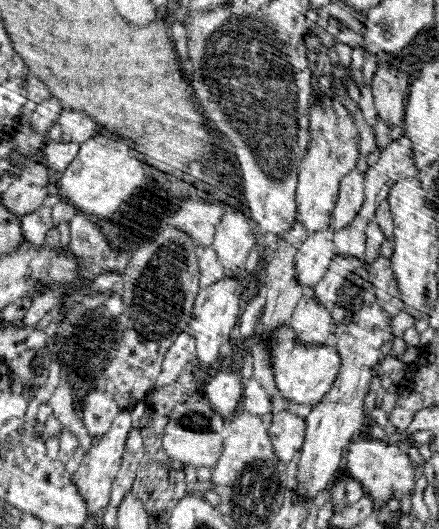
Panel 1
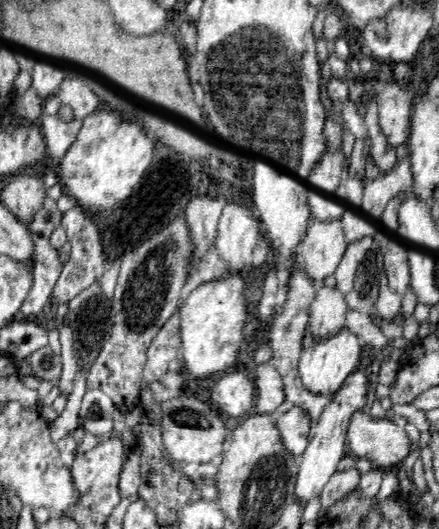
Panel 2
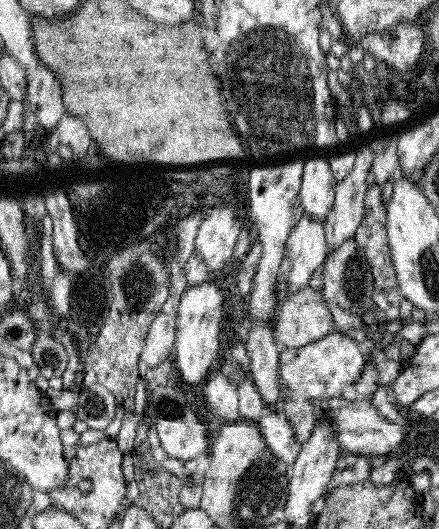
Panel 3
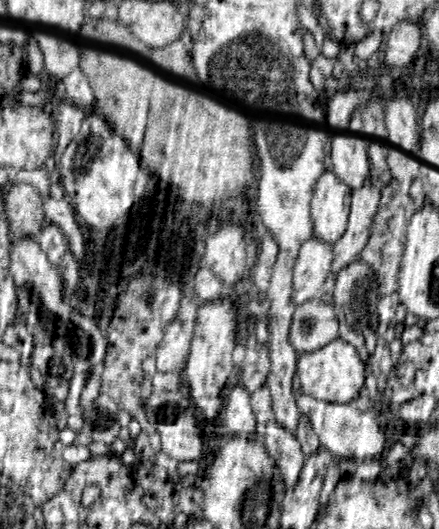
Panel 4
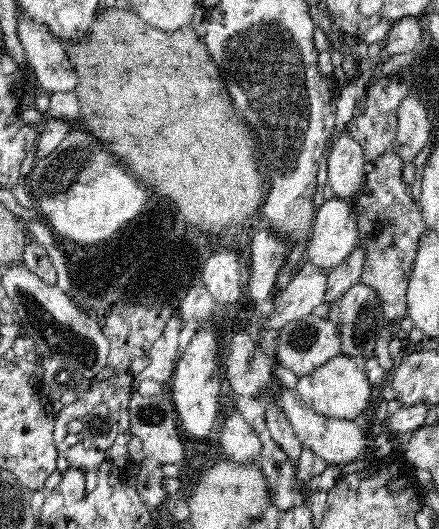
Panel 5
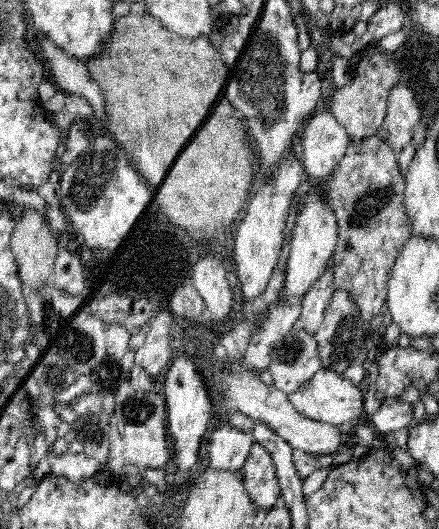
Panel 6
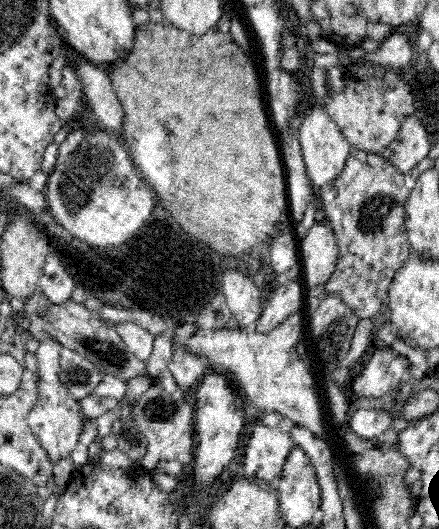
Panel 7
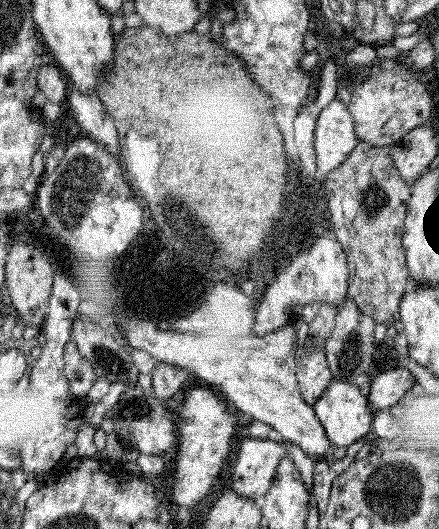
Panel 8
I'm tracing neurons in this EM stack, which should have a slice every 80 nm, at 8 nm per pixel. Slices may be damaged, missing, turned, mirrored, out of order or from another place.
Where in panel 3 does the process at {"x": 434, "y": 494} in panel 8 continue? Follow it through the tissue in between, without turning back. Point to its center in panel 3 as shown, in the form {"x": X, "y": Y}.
{"x": 363, "y": 527}

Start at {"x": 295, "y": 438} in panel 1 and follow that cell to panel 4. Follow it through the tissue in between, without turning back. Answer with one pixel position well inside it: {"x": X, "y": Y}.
{"x": 283, "y": 446}

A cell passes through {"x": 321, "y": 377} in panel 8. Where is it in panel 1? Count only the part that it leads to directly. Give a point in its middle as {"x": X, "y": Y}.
{"x": 312, "y": 326}

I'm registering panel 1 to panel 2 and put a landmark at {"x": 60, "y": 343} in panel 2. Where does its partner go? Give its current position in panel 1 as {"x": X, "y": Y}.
{"x": 53, "y": 348}

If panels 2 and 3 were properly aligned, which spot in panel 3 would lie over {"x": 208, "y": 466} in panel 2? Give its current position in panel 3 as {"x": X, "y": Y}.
{"x": 198, "y": 464}

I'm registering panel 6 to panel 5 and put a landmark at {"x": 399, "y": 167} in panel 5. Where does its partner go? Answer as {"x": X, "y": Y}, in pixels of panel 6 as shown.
{"x": 382, "y": 150}

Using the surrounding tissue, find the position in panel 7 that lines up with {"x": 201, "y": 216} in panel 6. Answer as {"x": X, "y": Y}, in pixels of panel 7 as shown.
{"x": 222, "y": 221}

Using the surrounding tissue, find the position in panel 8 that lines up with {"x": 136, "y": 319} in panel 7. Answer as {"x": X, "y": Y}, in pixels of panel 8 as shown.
{"x": 121, "y": 323}

